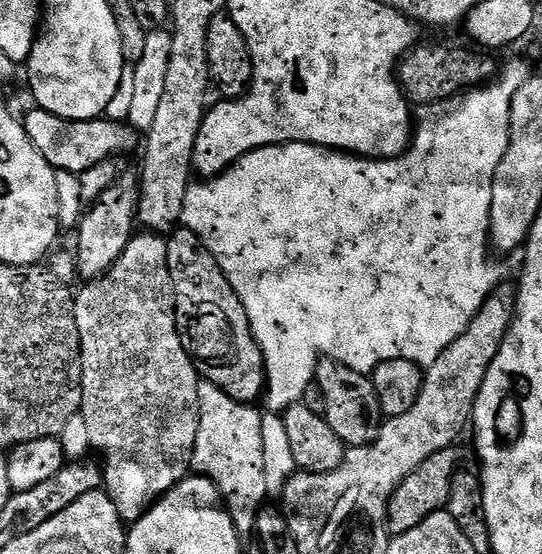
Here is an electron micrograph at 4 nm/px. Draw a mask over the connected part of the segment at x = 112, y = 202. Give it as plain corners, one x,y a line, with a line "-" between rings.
124,172
113,187
102,193
84,212
77,227
77,271
84,280
95,280
111,268
131,240
137,223
139,208
138,178

